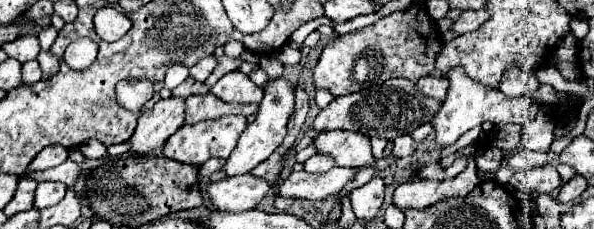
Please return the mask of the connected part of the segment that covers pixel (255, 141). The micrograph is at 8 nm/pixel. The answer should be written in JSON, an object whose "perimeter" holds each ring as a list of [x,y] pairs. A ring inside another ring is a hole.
{"perimeter":[[[256,67],[250,71],[248,75],[254,83],[258,83],[260,87],[264,87],[264,99],[260,101],[260,111],[256,113],[256,119],[254,123],[250,123],[244,133],[240,135],[238,139],[238,145],[234,147],[232,155],[226,159],[222,171],[226,173],[226,177],[234,177],[234,175],[244,175],[248,171],[252,171],[256,165],[260,165],[262,161],[266,161],[280,145],[282,145],[282,139],[286,135],[286,123],[292,115],[292,109],[294,109],[294,85],[286,79],[268,79],[268,75]]]}

